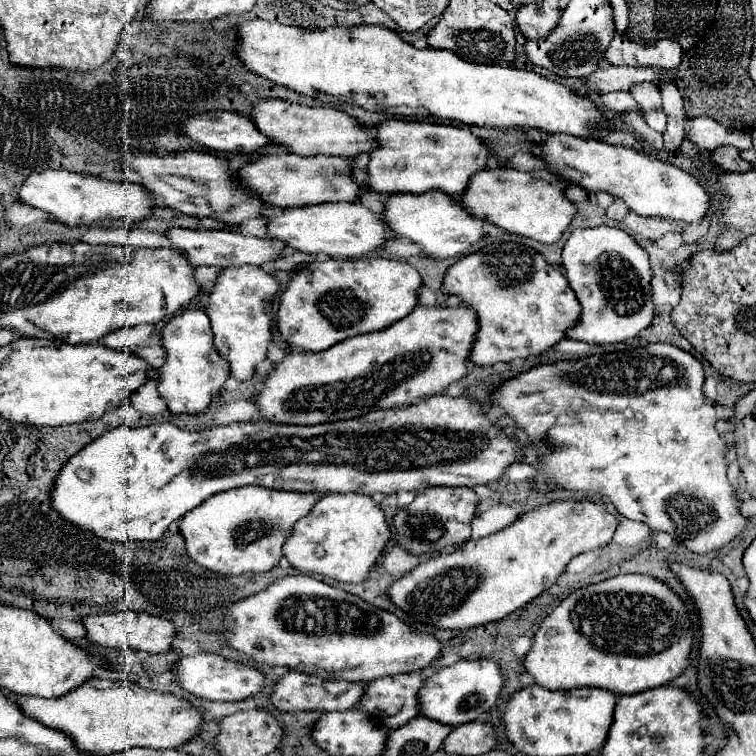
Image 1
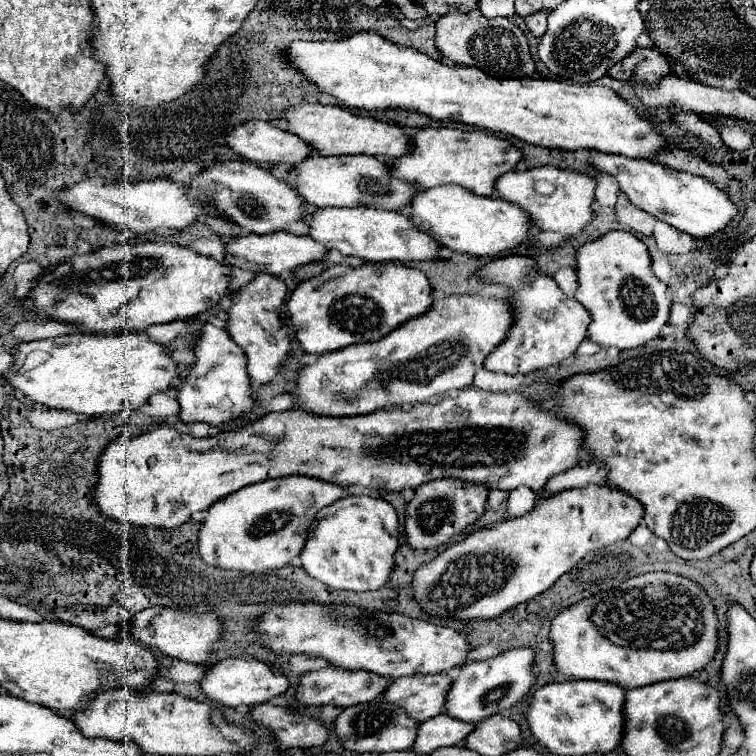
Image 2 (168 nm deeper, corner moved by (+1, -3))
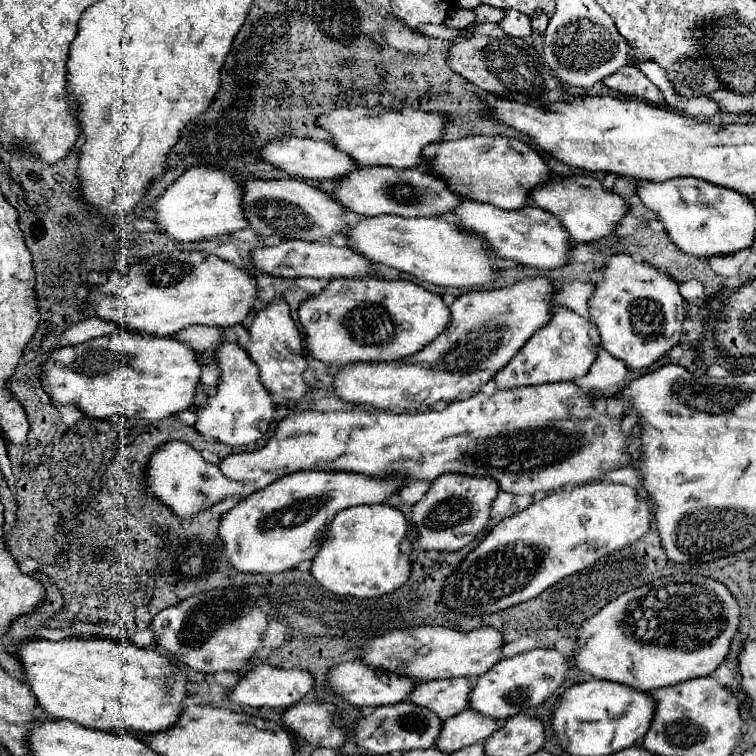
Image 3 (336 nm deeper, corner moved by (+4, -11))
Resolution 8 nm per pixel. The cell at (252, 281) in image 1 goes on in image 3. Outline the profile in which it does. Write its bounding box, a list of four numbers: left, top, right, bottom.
[246,298,310,402]

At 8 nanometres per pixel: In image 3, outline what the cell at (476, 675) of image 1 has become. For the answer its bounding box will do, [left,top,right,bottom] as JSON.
[470,648,572,720]

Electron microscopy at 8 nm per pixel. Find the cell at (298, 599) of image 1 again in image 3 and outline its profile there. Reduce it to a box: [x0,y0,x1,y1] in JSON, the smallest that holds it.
[362,626,502,682]

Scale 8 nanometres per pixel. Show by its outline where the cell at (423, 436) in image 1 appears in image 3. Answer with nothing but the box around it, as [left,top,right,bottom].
[148,382,634,518]

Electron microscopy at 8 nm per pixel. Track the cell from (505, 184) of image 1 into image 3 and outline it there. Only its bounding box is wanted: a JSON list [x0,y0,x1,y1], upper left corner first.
[530,176,628,242]

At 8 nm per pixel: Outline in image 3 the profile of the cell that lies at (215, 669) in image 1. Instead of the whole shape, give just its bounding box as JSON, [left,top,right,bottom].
[230,664,314,708]

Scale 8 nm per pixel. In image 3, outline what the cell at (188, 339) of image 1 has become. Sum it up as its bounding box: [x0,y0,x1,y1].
[196,342,276,446]

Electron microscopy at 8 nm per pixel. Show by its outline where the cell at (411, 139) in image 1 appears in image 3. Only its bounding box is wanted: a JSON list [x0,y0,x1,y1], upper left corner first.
[424,136,552,210]

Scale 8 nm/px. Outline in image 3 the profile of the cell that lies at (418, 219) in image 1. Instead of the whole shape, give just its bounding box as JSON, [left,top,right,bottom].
[452,200,574,270]

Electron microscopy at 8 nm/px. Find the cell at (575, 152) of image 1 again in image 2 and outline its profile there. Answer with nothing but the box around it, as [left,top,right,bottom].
[587,150,737,238]

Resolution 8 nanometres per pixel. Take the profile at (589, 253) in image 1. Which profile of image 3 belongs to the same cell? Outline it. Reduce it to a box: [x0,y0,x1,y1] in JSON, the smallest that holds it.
[588,254,686,370]

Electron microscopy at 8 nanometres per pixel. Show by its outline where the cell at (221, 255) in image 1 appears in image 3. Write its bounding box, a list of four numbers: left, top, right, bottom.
[252,240,374,278]

